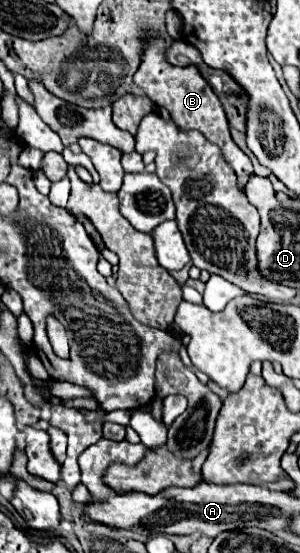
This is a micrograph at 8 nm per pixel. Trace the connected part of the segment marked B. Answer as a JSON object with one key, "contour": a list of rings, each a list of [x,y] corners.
{"contour":[[[150,39],[146,43],[146,51],[142,57],[142,65],[134,75],[134,83],[138,87],[142,87],[146,91],[146,95],[158,103],[160,107],[164,107],[172,121],[180,127],[180,129],[196,129],[200,131],[208,141],[216,143],[226,161],[232,165],[232,169],[238,175],[238,187],[240,191],[244,191],[248,179],[254,175],[254,167],[250,163],[250,159],[240,151],[240,147],[232,141],[230,137],[230,129],[228,129],[228,119],[224,115],[222,103],[216,97],[216,93],[212,91],[212,87],[204,81],[204,77],[200,77],[196,67],[172,67],[166,59],[164,59],[164,41],[162,39]]]}

